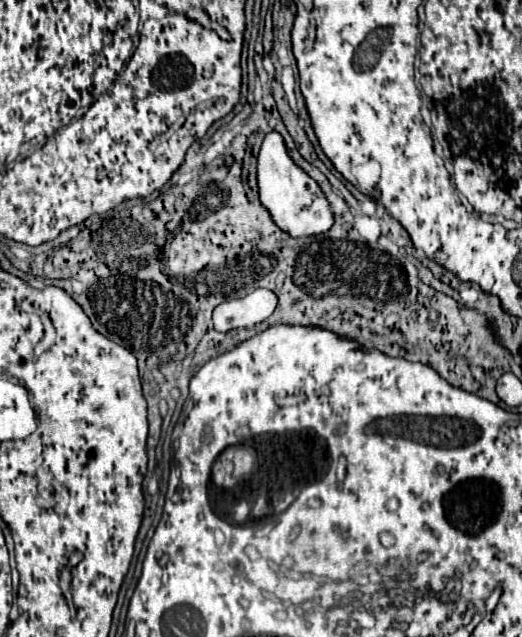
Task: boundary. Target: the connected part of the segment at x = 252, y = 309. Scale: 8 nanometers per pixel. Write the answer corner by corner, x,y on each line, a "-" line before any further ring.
256,289
250,295
226,301
214,309
214,329
228,331
238,327
254,327
264,321
276,307
276,295
268,289

